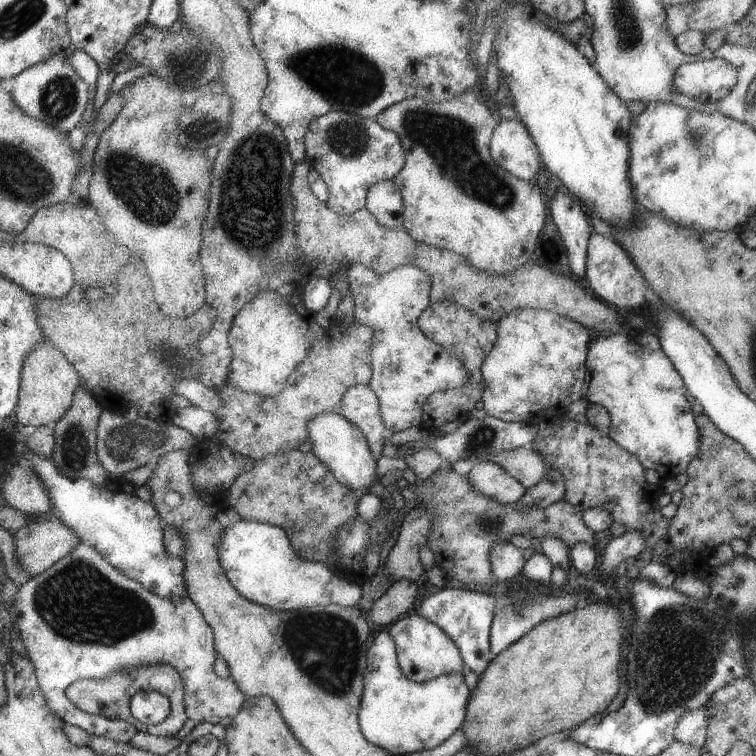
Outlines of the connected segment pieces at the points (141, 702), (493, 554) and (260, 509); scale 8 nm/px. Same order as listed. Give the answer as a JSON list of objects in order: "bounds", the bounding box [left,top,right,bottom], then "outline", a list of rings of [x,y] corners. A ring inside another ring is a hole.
[{"bounds":[129,690,170,725],"outline":[[[138,690],[129,701],[131,716],[144,725],[156,725],[170,713],[170,702],[155,691]]]},{"bounds":[489,541,523,581],"outline":[[[509,541],[497,543],[489,552],[490,567],[495,581],[505,581],[515,576],[523,568],[523,550],[511,545]]]},{"bounds":[225,449,359,565],"outline":[[[287,449],[282,453],[266,454],[256,460],[247,472],[234,477],[225,506],[235,508],[245,521],[282,528],[299,557],[327,565],[334,549],[334,532],[357,517],[355,503],[358,498],[359,494],[341,484],[313,453]]]}]

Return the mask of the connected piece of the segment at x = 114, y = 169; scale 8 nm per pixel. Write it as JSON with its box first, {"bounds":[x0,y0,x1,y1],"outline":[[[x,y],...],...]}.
{"bounds":[87,75,211,318],"outline":[[[143,75],[138,77],[133,82],[125,83],[119,90],[119,94],[124,98],[125,102],[122,109],[118,113],[117,118],[99,134],[99,140],[95,148],[95,172],[91,178],[91,186],[87,203],[90,204],[95,212],[98,213],[98,218],[102,225],[106,228],[111,236],[111,239],[120,246],[130,249],[132,254],[137,255],[144,263],[145,269],[150,274],[153,281],[154,300],[158,303],[158,307],[167,316],[175,318],[185,318],[193,315],[198,308],[201,308],[205,303],[204,297],[204,274],[198,257],[200,242],[202,236],[201,223],[205,218],[205,213],[209,202],[210,189],[210,168],[211,159],[207,158],[199,150],[186,149],[178,143],[176,137],[176,127],[179,123],[180,112],[183,110],[181,106],[181,91],[176,87],[168,85],[164,80],[153,75]]]}

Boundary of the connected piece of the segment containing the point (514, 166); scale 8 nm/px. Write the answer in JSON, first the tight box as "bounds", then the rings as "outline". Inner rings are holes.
{"bounds":[490,119,542,180],"outline":[[[501,119],[490,136],[490,156],[503,170],[521,180],[535,180],[537,168],[542,164],[537,145],[521,121]]]}

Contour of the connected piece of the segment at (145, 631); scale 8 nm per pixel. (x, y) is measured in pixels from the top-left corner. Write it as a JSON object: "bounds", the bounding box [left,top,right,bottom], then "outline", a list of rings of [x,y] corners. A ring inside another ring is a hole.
{"bounds":[4,543,245,743],"outline":[[[81,543],[54,562],[48,569],[17,586],[12,602],[4,603],[7,622],[19,633],[26,656],[33,662],[36,678],[47,700],[47,706],[65,725],[82,728],[90,735],[103,736],[115,742],[128,743],[137,732],[134,726],[119,718],[108,718],[79,710],[66,696],[65,690],[79,679],[102,679],[127,667],[144,667],[155,663],[171,665],[179,676],[185,692],[185,711],[194,723],[208,721],[211,716],[231,716],[245,702],[231,676],[219,678],[213,672],[213,662],[218,656],[213,648],[211,627],[198,606],[189,598],[160,597],[149,592],[138,581],[123,576],[100,552],[87,543]]]}

